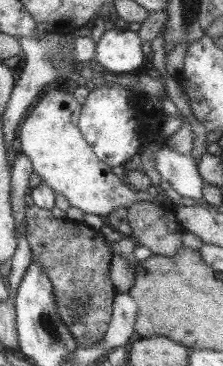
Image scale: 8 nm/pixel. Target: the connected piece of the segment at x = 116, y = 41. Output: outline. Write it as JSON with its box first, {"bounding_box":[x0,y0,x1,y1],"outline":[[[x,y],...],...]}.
{"bounding_box":[95,28,143,75],"outline":[[[109,28],[96,44],[95,61],[107,72],[116,75],[132,74],[143,63],[141,41],[131,30]]]}

